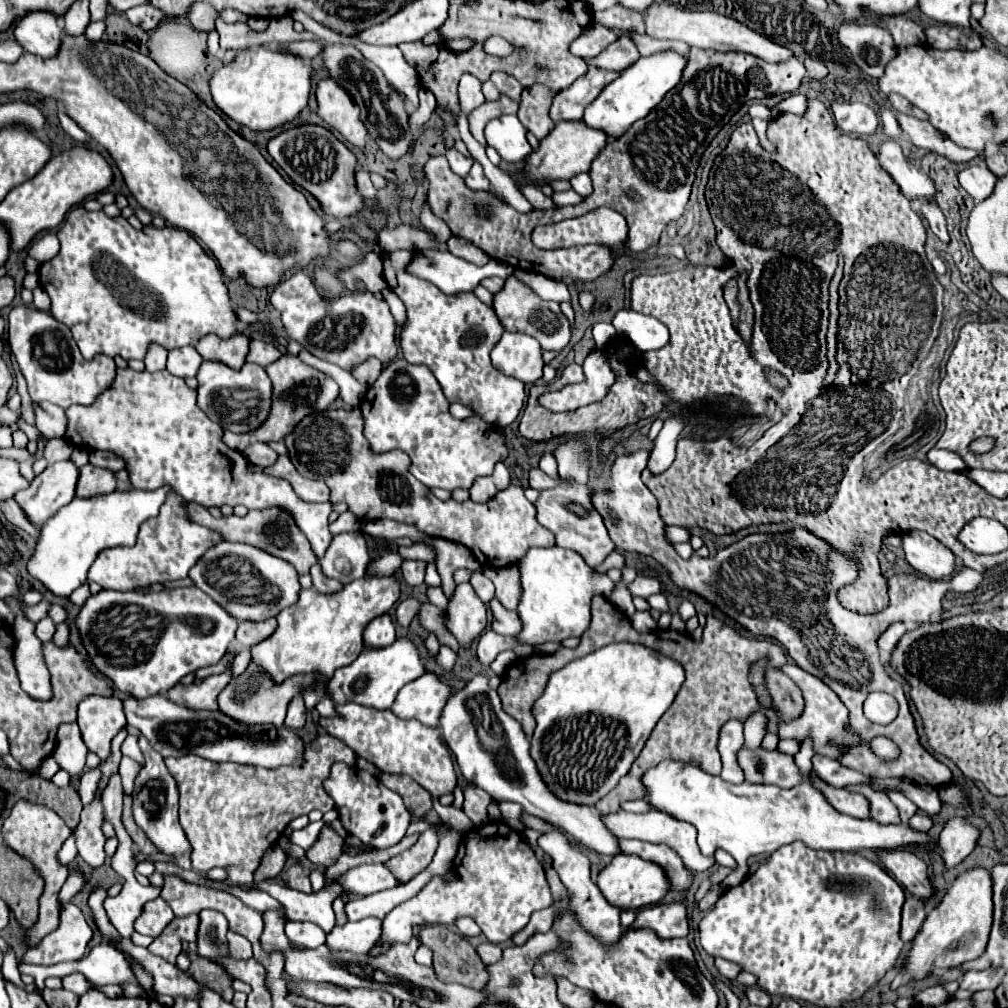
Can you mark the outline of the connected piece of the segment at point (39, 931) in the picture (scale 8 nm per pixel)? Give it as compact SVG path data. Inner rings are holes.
M20 801L14 805L10 817L4 821L2 835L4 835L4 843L14 853L24 855L24 859L28 859L34 865L34 869L38 871L38 875L42 875L42 879L44 879L44 893L40 897L40 917L24 935L24 943L28 947L36 947L42 941L42 937L46 937L50 931L56 931L56 927L60 923L62 903L58 901L58 893L60 893L62 883L68 877L68 869L66 869L66 865L62 865L58 861L58 851L60 851L62 843L68 839L70 827L52 809L48 809L44 805L32 805L28 801Z

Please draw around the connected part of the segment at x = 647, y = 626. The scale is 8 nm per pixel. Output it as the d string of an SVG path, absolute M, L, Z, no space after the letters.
M636 611L636 613L630 617L630 621L632 621L634 629L636 629L636 631L642 631L642 633L648 633L648 631L656 629L656 621L650 617L648 611L646 611L646 613Z

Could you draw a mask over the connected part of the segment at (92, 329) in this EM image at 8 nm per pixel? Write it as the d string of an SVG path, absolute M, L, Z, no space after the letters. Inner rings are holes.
M80 205L70 209L62 227L58 229L58 239L60 239L60 253L42 263L40 265L40 285L42 289L50 295L52 299L52 307L50 307L50 313L54 315L54 319L62 321L74 335L78 347L80 347L80 353L86 357L86 359L92 359L94 355L110 355L112 359L118 355L122 357L124 361L130 361L130 359L144 359L150 345L156 343L156 345L162 345L164 349L172 351L172 349L180 349L180 347L186 347L186 345L192 345L192 339L196 335L204 337L204 335L218 335L222 339L230 339L234 333L238 333L236 329L236 309L232 307L230 303L230 297L228 297L228 289L222 281L222 271L220 267L216 265L216 261L202 249L202 245L194 239L192 233L188 233L186 229L180 229L180 227L172 227L172 225L166 225L162 229L156 229L152 225L146 225L142 229L134 229L124 217L106 217L102 211L86 211L82 209Z

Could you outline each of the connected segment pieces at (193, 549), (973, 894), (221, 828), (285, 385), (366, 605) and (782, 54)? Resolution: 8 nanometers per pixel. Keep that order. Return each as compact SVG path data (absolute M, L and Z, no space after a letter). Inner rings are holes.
M170 491L166 503L160 507L160 515L142 523L136 545L100 551L90 567L88 581L96 581L102 589L136 591L152 587L154 583L186 579L194 563L198 563L198 559L220 541L224 541L222 535L214 535L214 531L186 519L186 501L178 493Z
M972 869L956 877L944 899L926 915L918 935L910 941L896 969L910 973L912 981L922 981L934 969L952 969L966 961L978 959L988 943L992 925L992 879L986 869Z
M332 735L306 743L302 765L276 769L214 763L200 755L184 755L184 759L168 757L166 767L180 789L180 823L186 823L186 837L192 845L192 867L200 873L224 867L228 879L250 883L264 851L282 837L294 817L308 815L312 809L326 813L334 807L334 801L322 789L322 781L328 777L332 763L344 761L354 765L354 757L356 753Z
M282 355L278 361L266 367L266 373L272 381L272 407L270 407L270 415L266 417L266 423L262 423L260 427L248 433L254 441L260 441L260 443L282 441L286 435L290 435L290 431L294 431L294 427L306 415L326 411L326 407L330 407L338 397L338 385L324 373L302 363L298 357Z
M364 577L364 579L356 579L348 585L344 585L342 591L338 593L332 593L332 595L322 595L314 589L302 589L300 591L300 599L286 607L282 613L276 615L276 621L278 621L278 627L274 631L274 635L266 637L262 643L254 645L252 649L252 663L262 669L272 683L284 683L286 679L294 677L294 675L316 675L318 677L318 683L310 685L310 687L302 687L302 699L306 703L307 710L311 711L315 708L318 699L322 699L322 695L326 695L324 691L324 685L330 681L330 675L334 675L334 671L338 667L344 667L344 665L350 665L362 651L362 633L364 633L364 627L376 619L378 615L386 615L396 599L400 595L400 585L394 577Z
M652 5L646 11L646 33L654 39L670 39L670 41L684 41L690 47L700 49L716 49L716 51L744 51L756 55L768 63L786 63L794 57L794 53L782 45L772 43L764 35L748 29L746 25L734 21L732 17L714 13L714 11L690 11L678 5Z

